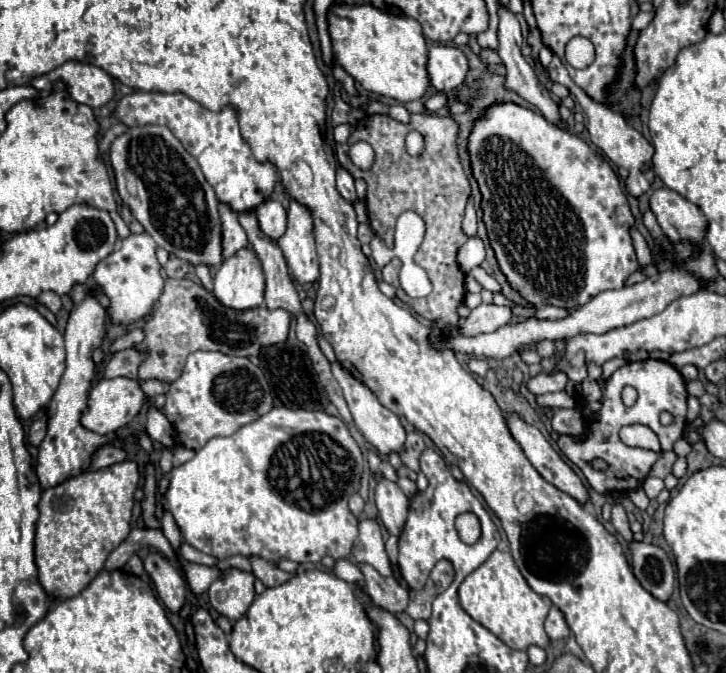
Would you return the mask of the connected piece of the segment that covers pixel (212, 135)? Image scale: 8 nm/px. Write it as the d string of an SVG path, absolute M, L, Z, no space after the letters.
M135 91L125 95L115 115L127 127L137 125L165 125L181 141L181 145L197 159L207 183L215 189L221 203L227 203L233 211L251 211L267 201L277 183L277 169L271 163L259 163L253 159L249 145L243 141L235 111L225 107L219 113L205 109L191 101L183 93L143 93Z

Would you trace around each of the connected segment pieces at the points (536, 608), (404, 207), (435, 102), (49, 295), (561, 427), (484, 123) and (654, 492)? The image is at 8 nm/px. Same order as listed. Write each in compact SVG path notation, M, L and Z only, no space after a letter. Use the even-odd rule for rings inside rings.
M493 551L491 557L475 569L459 587L461 607L493 635L497 635L511 649L525 651L531 645L547 647L551 641L543 629L545 617L551 609L551 601L543 595L537 595L519 573L511 553Z
M419 113L419 115L411 115L409 125L403 125L391 119L389 115L367 115L355 125L349 141L345 145L335 147L339 163L345 169L351 169L353 177L365 179L367 183L365 205L367 205L369 225L373 233L385 241L387 247L393 247L395 221L401 213L415 211L425 221L427 231L419 251L415 253L415 263L427 271L429 281L433 283L433 291L421 299L409 297L399 285L399 269L401 269L399 259L393 259L387 267L383 267L383 279L389 285L393 285L397 289L397 297L405 301L411 309L415 309L421 317L443 325L459 323L457 307L465 297L465 287L463 287L465 275L461 273L455 257L459 247L467 241L465 233L461 231L461 221L463 221L463 211L465 211L471 187L459 163L455 137L457 137L457 123L451 117ZM411 129L423 133L423 141L425 141L425 149L417 157L411 157L405 149L405 137ZM357 141L367 141L375 149L375 163L367 171L355 167L347 155L349 147Z
M437 94L429 97L425 101L425 107L429 112L437 112L441 108L447 106L448 98L445 94Z
M45 291L45 293L41 293L37 299L39 299L45 307L49 307L53 313L57 313L57 311L61 309L61 299L59 299L59 295L53 293L53 291Z
M557 409L551 419L551 425L559 435L569 435L569 437L581 437L587 431L585 419L575 409Z
M501 101L487 107L485 115L473 121L467 153L471 157L471 173L479 183L483 223L499 271L525 301L577 309L607 289L625 287L627 277L639 269L629 235L635 217L619 177L603 155L583 139L547 123L531 109Z
M651 477L651 479L645 479L643 481L643 489L645 489L645 493L647 493L649 499L655 499L659 495L659 491L665 489L665 483L663 483L663 479Z

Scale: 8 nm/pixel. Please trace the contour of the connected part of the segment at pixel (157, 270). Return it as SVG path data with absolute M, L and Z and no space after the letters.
M147 233L131 235L123 239L109 257L97 263L91 277L109 299L107 317L113 325L129 325L147 317L155 301L161 297L165 279L161 277L161 265L157 261L155 251L157 243L153 241L153 237L149 237Z

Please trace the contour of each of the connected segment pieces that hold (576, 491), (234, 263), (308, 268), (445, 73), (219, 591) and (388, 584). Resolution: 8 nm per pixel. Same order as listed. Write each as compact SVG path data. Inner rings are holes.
M509 415L507 419L511 435L517 439L521 449L525 451L531 465L539 471L539 475L555 485L559 491L571 495L581 505L589 501L589 491L585 489L579 475L561 459L561 455L551 447L551 443L541 435L539 429L527 425L517 415Z
M251 247L239 249L233 257L225 259L213 281L215 297L227 307L253 309L263 305L263 267Z
M291 201L289 217L287 217L287 231L277 241L291 271L293 281L305 285L315 283L319 279L319 263L315 253L315 239L311 233L311 213L307 207Z
M433 45L427 53L429 85L449 93L457 89L467 75L467 59L455 45Z
M227 569L225 575L209 587L209 603L219 615L227 617L229 621L239 619L243 613L247 613L251 601L255 599L253 583L253 573Z
M357 563L365 579L365 591L369 593L373 605L389 611L401 613L407 609L409 603L409 589L401 587L393 577L381 577L371 565Z

